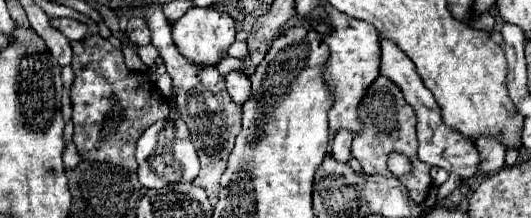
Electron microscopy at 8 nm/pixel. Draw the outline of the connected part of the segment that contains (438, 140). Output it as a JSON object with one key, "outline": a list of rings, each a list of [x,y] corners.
{"outline":[[[381,38],[381,66],[379,66],[379,72],[383,76],[387,76],[389,80],[393,80],[401,88],[407,104],[411,104],[415,114],[417,114],[419,160],[427,162],[427,164],[433,164],[433,166],[441,166],[441,168],[445,168],[449,172],[449,180],[439,186],[439,194],[437,194],[439,200],[445,200],[459,186],[461,180],[467,180],[477,172],[477,168],[479,168],[479,152],[475,148],[475,142],[465,138],[461,132],[449,128],[443,122],[441,108],[437,104],[437,100],[433,98],[431,90],[427,90],[427,86],[423,86],[423,82],[421,82],[421,78],[419,78],[419,74],[415,70],[413,60],[399,46],[393,46],[393,42],[387,42],[385,38]]]}

